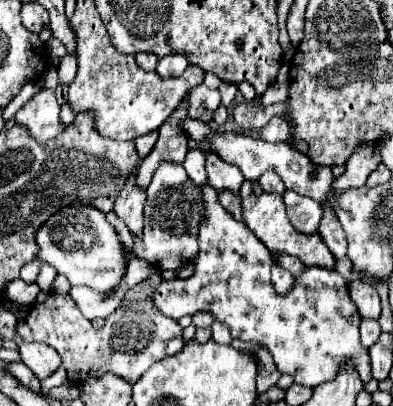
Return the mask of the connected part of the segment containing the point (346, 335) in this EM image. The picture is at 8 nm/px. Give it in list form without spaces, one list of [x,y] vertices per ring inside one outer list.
[[[211,185],[203,187],[203,197],[207,205],[205,223],[201,223],[199,231],[199,257],[195,263],[193,277],[185,281],[163,281],[155,295],[155,307],[169,319],[181,319],[183,315],[195,315],[199,311],[209,311],[215,321],[221,321],[229,327],[233,339],[241,341],[257,341],[267,347],[273,355],[273,361],[279,373],[291,375],[295,383],[305,387],[317,387],[321,383],[333,381],[339,365],[345,359],[355,361],[355,367],[363,379],[363,383],[371,381],[369,375],[369,353],[359,343],[359,323],[361,315],[355,303],[349,297],[349,287],[345,279],[337,271],[321,269],[321,267],[307,267],[301,275],[295,277],[293,289],[287,295],[277,295],[271,285],[271,253],[269,249],[245,227],[245,223],[237,223],[219,203],[217,193]]]

